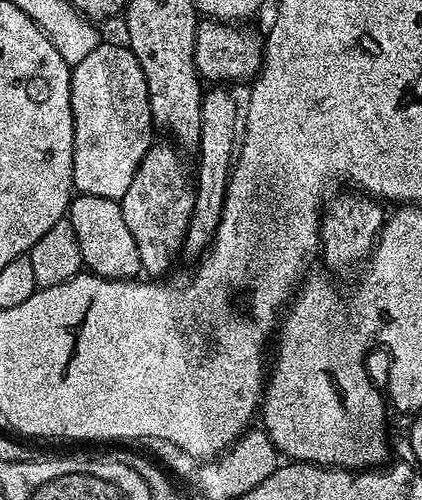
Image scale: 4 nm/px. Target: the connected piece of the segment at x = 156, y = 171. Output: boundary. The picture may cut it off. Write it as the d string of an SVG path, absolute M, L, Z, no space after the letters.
M169 142L166 143L159 147L147 146L141 169L132 177L132 185L128 185L128 191L120 200L124 222L135 241L133 254L150 277L163 276L160 274L169 269L174 255L176 259L181 250L188 226L187 218L174 219L174 203L185 197L186 186L189 188L192 183L192 175L189 170L186 172L181 157L177 155L179 152Z

